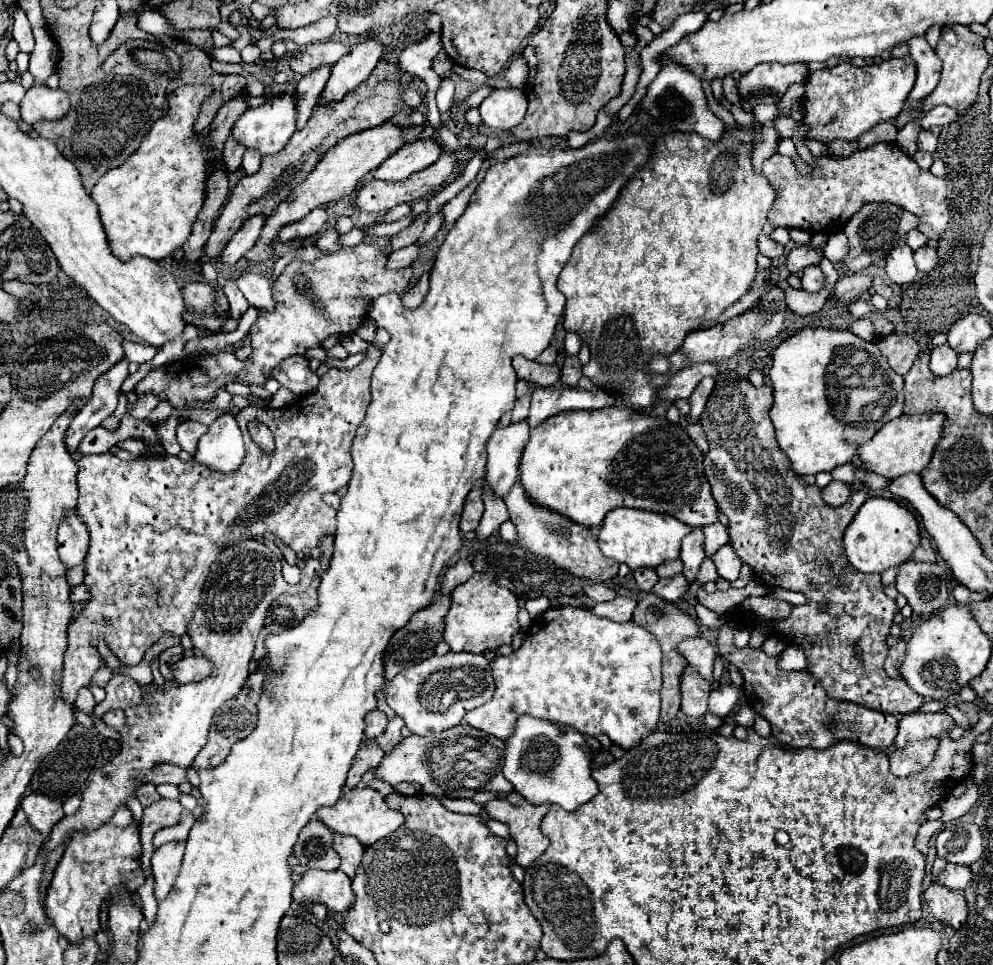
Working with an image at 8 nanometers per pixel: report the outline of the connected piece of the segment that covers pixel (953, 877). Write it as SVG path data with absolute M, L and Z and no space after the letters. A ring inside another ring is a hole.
M946 865L944 871L938 875L938 883L948 887L948 889L954 889L954 891L962 891L972 879L972 873L970 873L970 867L964 867L964 865Z

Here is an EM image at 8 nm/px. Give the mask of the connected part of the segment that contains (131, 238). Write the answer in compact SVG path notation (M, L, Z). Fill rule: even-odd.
M212 85L178 87L170 95L168 115L154 123L138 151L120 167L104 173L94 185L90 195L100 209L112 251L120 259L142 255L162 261L190 237L194 219L206 199L206 179L216 159L208 135L200 139L194 129L200 107L212 93Z

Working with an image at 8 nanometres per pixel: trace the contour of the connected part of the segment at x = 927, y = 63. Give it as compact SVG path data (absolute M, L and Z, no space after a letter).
M918 35L918 39L910 39L908 51L910 51L910 57L916 61L916 69L918 69L918 79L916 79L914 89L910 91L908 105L920 105L924 95L936 89L940 81L942 61L934 53L934 49L928 45L924 35Z

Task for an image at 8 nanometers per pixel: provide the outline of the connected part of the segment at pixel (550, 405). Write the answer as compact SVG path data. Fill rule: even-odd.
M582 377L578 387L552 387L552 389L536 389L532 395L532 407L528 415L530 427L540 425L544 419L554 417L562 411L570 409L604 409L614 407L618 399L610 395L604 387L590 383L590 379Z

